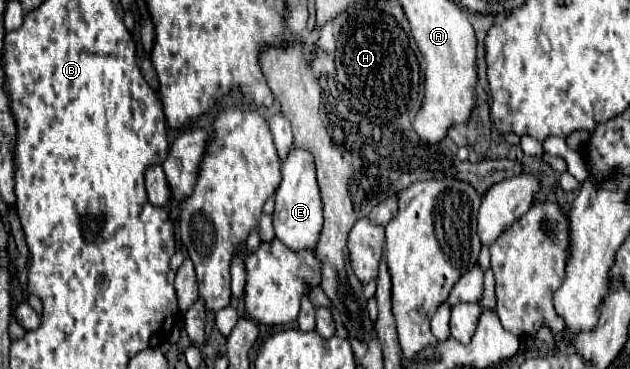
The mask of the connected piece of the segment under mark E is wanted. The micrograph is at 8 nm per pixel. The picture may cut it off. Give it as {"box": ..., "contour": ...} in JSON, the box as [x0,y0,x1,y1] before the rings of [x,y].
{"box":[272,148,322,252],"contour":[[[292,148],[288,160],[284,160],[282,164],[282,182],[274,198],[276,198],[276,208],[272,214],[272,224],[274,224],[276,238],[292,252],[312,248],[312,244],[316,244],[316,236],[320,234],[322,200],[320,200],[320,190],[316,184],[316,168],[312,164],[310,152]]]}

